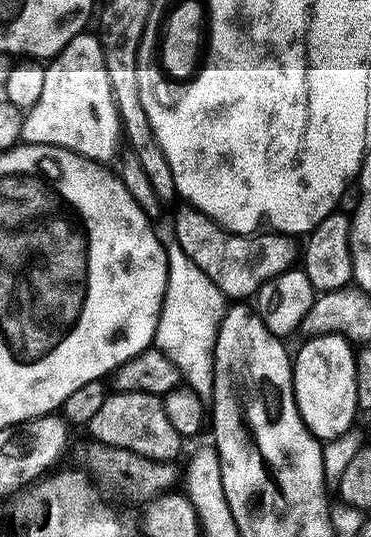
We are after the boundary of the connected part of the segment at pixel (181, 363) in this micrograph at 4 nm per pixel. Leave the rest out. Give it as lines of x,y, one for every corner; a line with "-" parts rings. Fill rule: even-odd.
172,240
165,248
168,254
167,290
154,344
166,354
166,358
170,358
170,362
174,362
183,383
193,388
201,400
208,402
212,398
214,383
216,335
220,332
220,323
226,317
226,297
218,290
218,286
186,257
182,246

